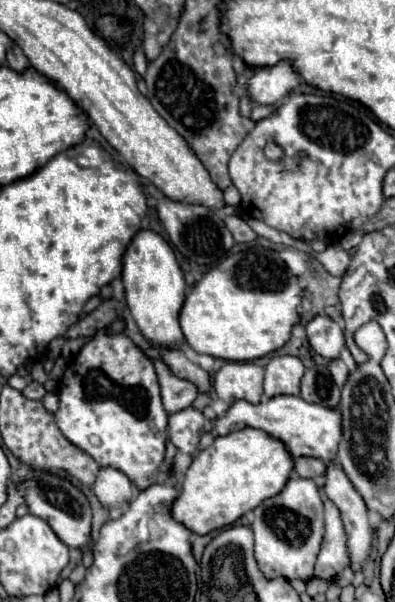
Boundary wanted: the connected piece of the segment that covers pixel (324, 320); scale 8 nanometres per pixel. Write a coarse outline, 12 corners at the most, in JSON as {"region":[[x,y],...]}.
{"region":[[324,314],[306,324],[312,350],[336,360],[344,348],[340,324]]}

